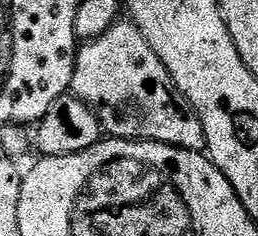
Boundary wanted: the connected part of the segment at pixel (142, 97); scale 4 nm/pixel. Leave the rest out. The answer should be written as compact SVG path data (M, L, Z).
M116 22L101 38L88 40L78 49L71 92L93 109L108 137L161 142L190 152L207 147L201 118L130 22Z

